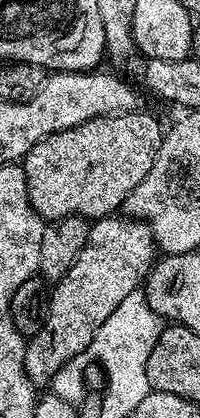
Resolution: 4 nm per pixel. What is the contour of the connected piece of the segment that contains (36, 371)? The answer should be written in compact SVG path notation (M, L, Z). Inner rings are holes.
M108 216L90 223L87 246L64 278L54 283L41 332L25 348L25 372L36 387L46 387L67 361L86 349L121 300L144 285L156 258L155 238L146 222L127 216Z

